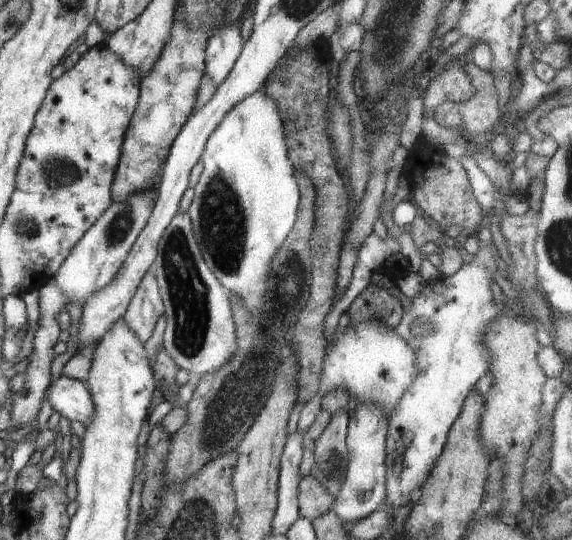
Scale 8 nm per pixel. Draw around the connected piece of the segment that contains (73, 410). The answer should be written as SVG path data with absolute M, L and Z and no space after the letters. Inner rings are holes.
M61 375L50 384L48 401L53 410L70 422L79 421L87 425L95 413L95 407L85 382Z

